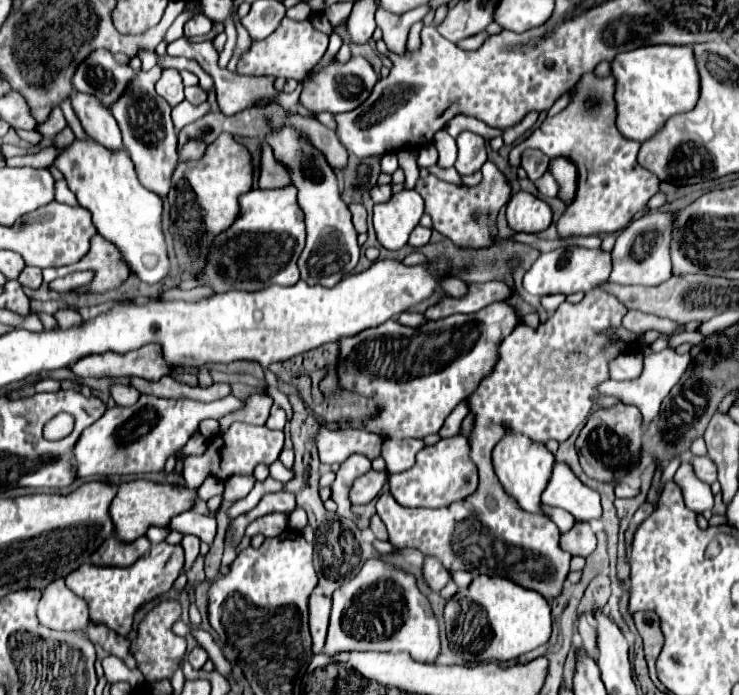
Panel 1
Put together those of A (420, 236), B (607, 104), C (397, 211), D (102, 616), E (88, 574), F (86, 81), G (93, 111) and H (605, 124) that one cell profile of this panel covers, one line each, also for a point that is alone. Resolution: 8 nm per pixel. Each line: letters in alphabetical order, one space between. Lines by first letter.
A
B H
C
D E
F
G

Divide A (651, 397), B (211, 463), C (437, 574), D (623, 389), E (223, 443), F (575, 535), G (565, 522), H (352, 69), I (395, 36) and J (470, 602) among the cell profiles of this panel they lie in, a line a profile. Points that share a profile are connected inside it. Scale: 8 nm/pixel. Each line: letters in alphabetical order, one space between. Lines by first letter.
A D
B E
C
F
G
H
I
J

